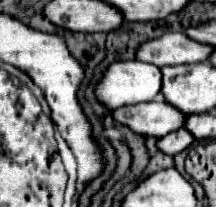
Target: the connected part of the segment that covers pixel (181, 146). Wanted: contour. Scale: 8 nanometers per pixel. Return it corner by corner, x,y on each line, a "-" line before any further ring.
178,129
178,131
172,131
168,133
166,137
160,137
158,139
158,147
160,151
164,151
166,155
176,155
180,151
184,151
186,147
190,147
194,141
194,135
188,131
188,129

